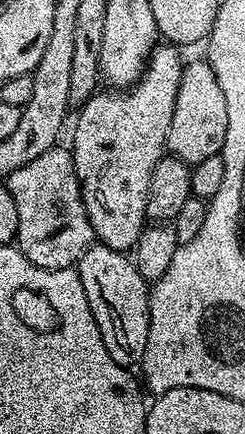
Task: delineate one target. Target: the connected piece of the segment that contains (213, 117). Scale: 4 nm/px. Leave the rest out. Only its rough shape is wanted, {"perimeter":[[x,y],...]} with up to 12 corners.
{"perimeter":[[188,61],[177,88],[170,157],[223,153],[229,112],[217,72]]}

